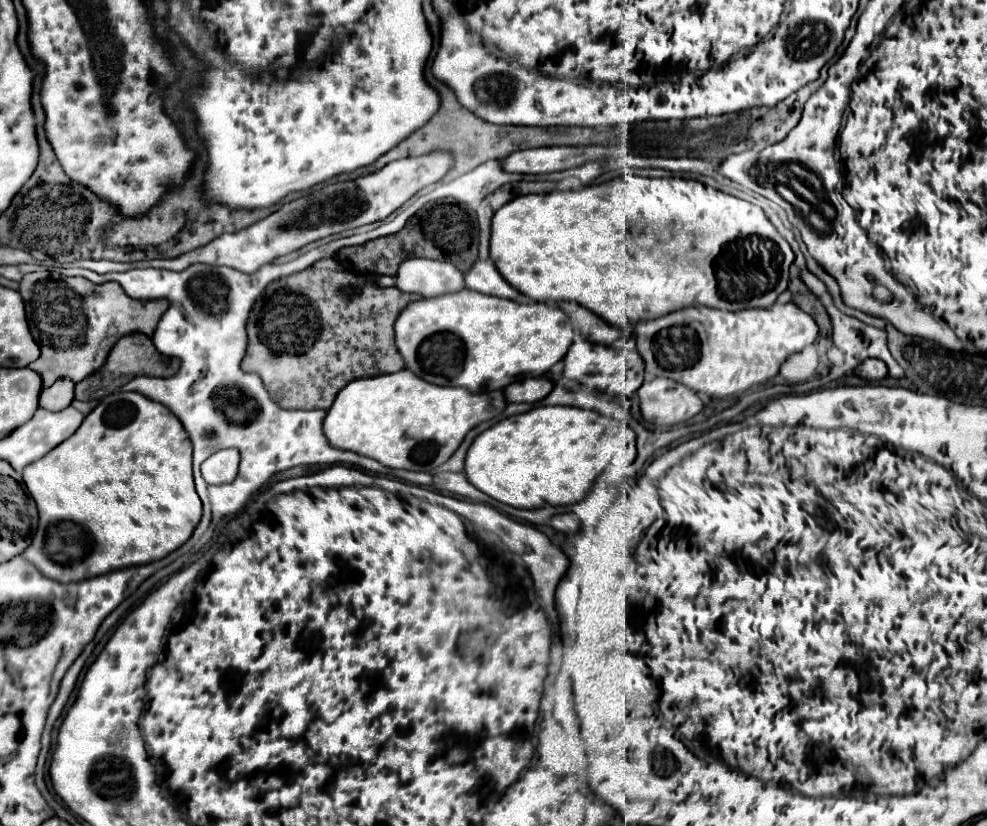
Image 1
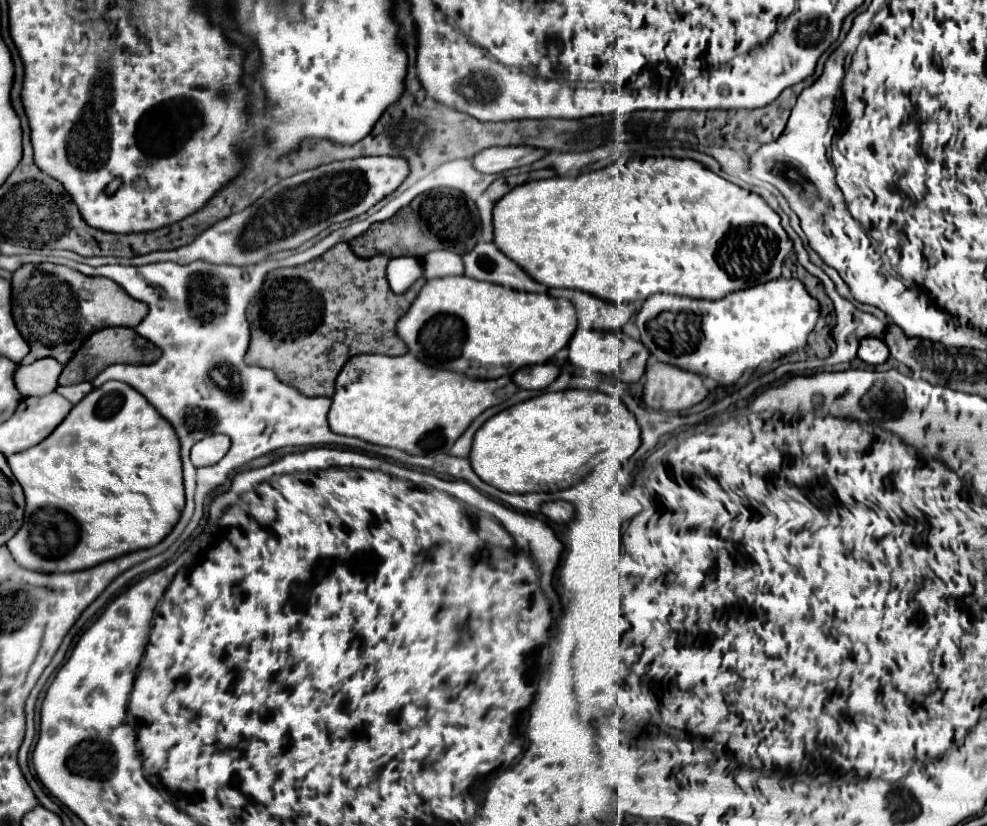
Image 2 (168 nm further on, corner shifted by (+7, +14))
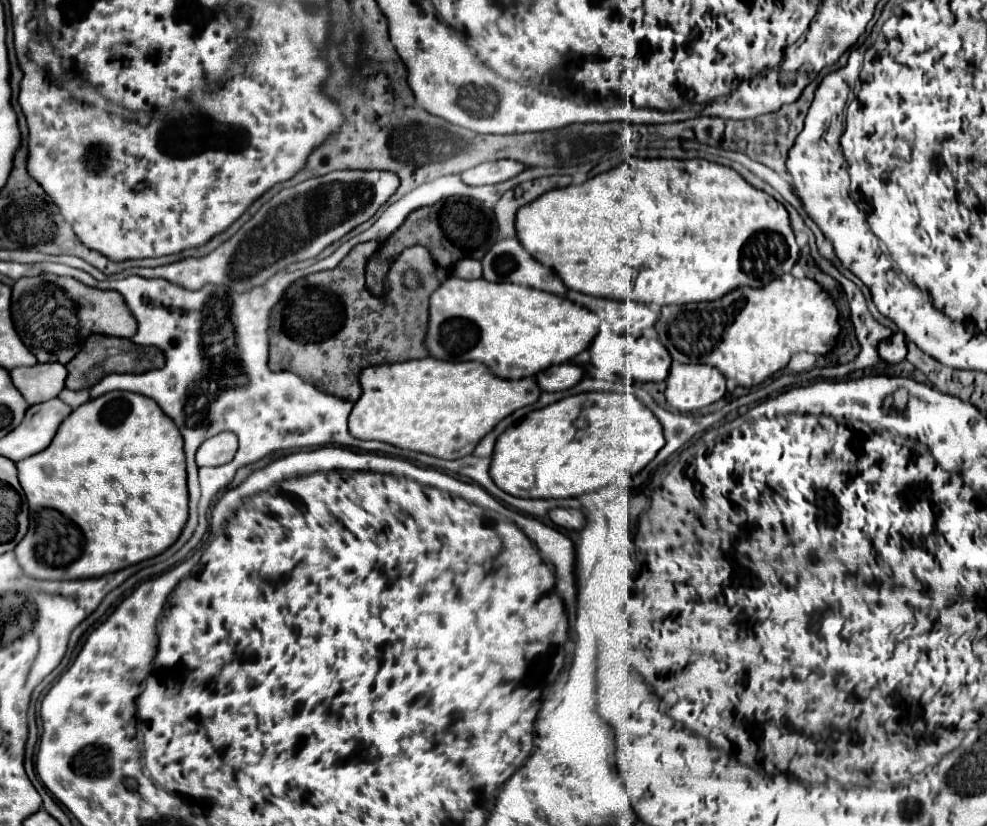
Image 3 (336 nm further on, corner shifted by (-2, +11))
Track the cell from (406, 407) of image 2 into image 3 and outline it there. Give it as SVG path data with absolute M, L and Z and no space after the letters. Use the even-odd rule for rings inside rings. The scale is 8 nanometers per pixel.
M433 357L369 367L365 369L365 373L361 373L361 387L363 395L355 403L349 417L351 435L355 435L357 439L377 439L395 447L419 451L439 459L461 459L465 455L471 455L477 443L501 419L505 419L507 415L511 415L521 407L533 405L541 395L541 387L533 377L511 381L493 375L483 363L477 361L453 363L453 361L439 361Z

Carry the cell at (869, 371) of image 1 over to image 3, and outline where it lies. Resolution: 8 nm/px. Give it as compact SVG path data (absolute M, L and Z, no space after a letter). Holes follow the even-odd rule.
M901 331L893 333L889 339L881 341L879 345L879 355L883 361L887 363L899 363L905 359L907 355L907 343L905 343L905 335Z

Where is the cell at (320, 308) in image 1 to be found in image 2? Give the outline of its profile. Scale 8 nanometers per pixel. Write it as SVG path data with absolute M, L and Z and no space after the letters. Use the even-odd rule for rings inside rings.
M346 242L332 246L320 258L314 258L302 266L294 268L278 268L266 276L262 290L250 302L246 316L250 322L250 348L244 356L248 364L270 368L276 378L304 396L332 396L334 380L342 366L356 354L386 354L386 356L402 356L408 352L404 342L396 336L394 322L408 310L420 288L424 286L424 278L416 280L404 294L394 294L386 280L386 264L388 256L374 258L358 258L352 254Z

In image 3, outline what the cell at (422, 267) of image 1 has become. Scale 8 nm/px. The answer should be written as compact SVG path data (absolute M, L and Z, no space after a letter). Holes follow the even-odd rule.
M461 261L461 265L453 267L453 275L461 277L461 279L479 279L481 277L481 261Z

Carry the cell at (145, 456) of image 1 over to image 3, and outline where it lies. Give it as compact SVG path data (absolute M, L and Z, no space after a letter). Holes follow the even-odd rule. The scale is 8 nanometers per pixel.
M111 391L111 393L105 393L97 399L91 399L83 405L79 405L61 423L51 445L37 455L19 461L17 469L19 469L21 487L25 491L25 497L27 497L29 509L31 509L31 525L29 525L27 535L15 547L15 555L17 555L17 561L23 567L23 571L35 579L59 579L59 581L63 581L63 579L91 579L91 577L103 577L113 571L121 571L129 565L137 565L145 559L157 557L159 553L169 549L179 539L179 535L187 523L189 493L187 493L187 473L185 473L185 455L183 455L181 433L173 425L173 421L169 417L165 417L165 413L161 413L161 409L155 401L149 401L149 397L141 397L137 393Z

